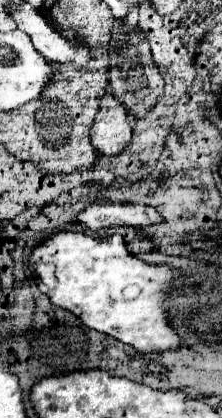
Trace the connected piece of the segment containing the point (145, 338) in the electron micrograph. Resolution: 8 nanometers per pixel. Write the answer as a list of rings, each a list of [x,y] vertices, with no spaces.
[[[62,231],[62,233],[50,235],[38,247],[34,247],[32,253],[30,253],[30,261],[32,263],[44,261],[44,263],[54,263],[56,265],[58,283],[56,283],[54,289],[44,289],[44,293],[50,297],[52,305],[62,307],[66,311],[72,311],[86,327],[102,331],[102,333],[134,347],[140,353],[166,351],[166,349],[176,349],[180,345],[180,337],[168,325],[166,311],[164,311],[164,305],[162,305],[170,285],[180,281],[180,273],[172,271],[170,267],[148,265],[148,263],[140,261],[138,257],[130,255],[126,251],[126,243],[122,241],[120,235],[90,237],[90,235],[84,235],[84,233]]]

